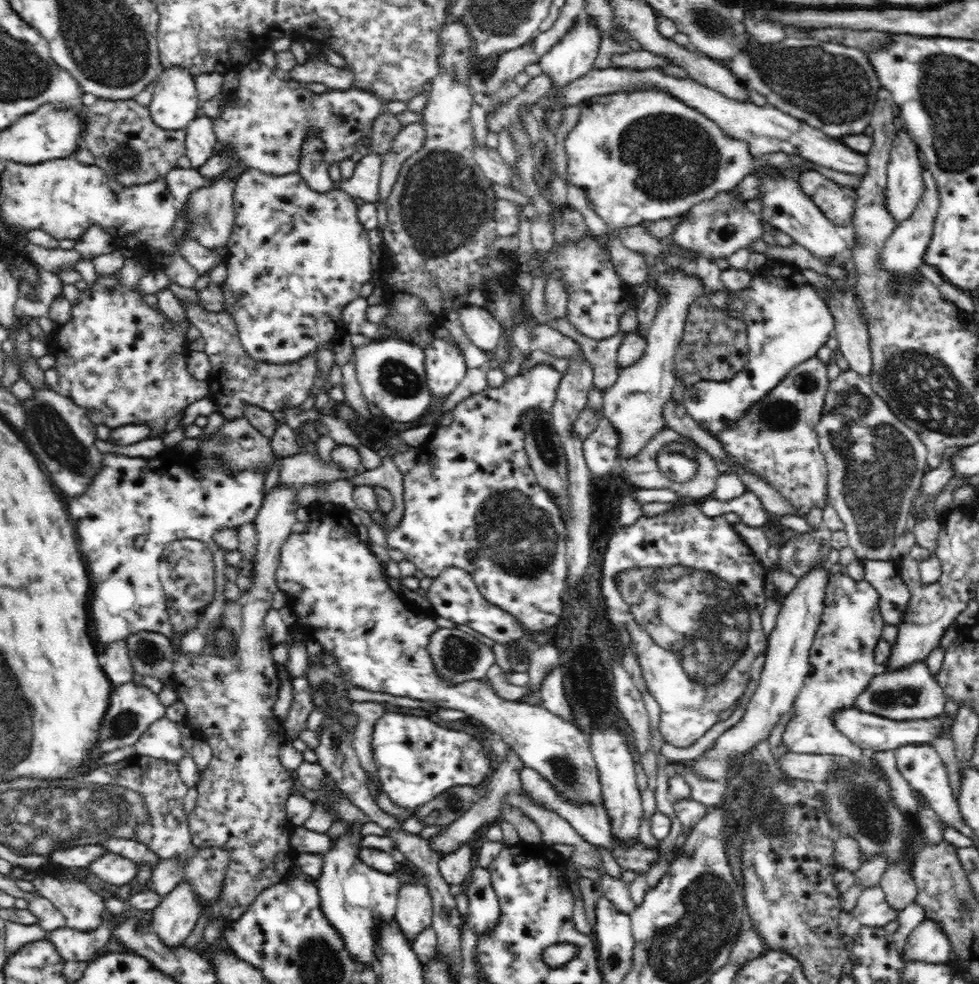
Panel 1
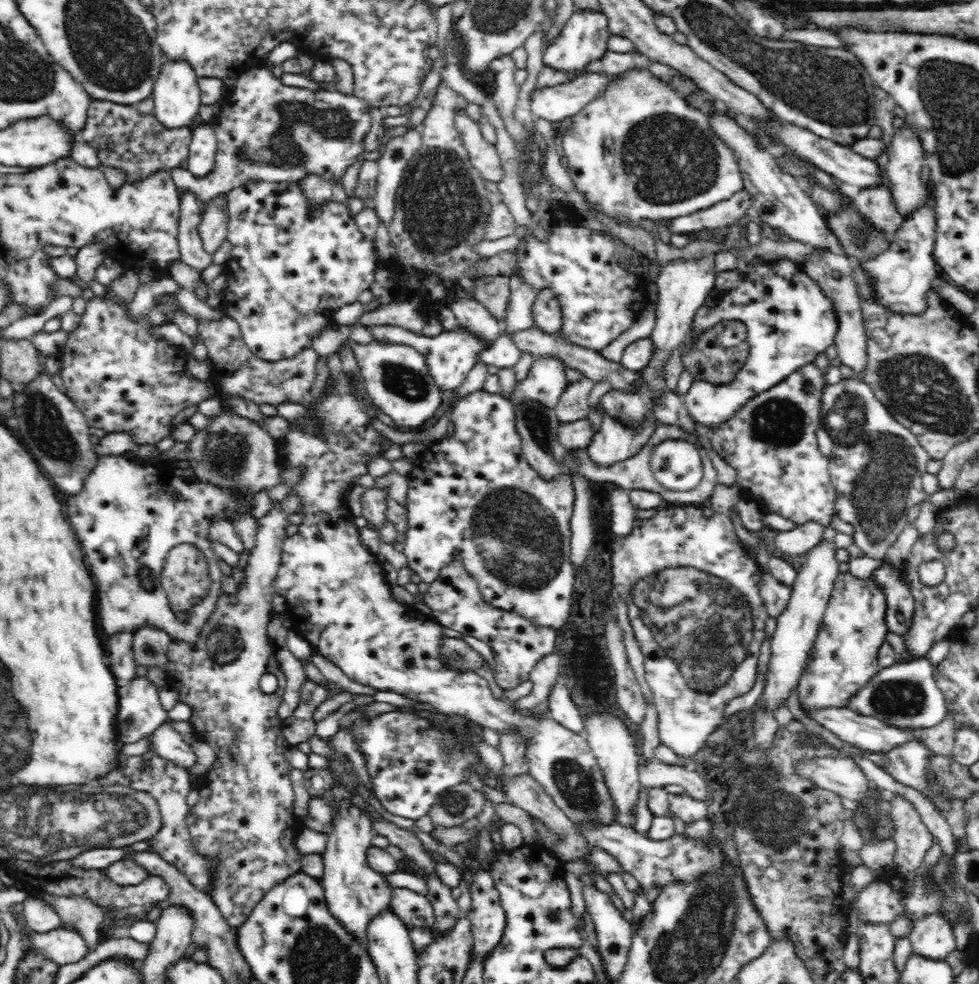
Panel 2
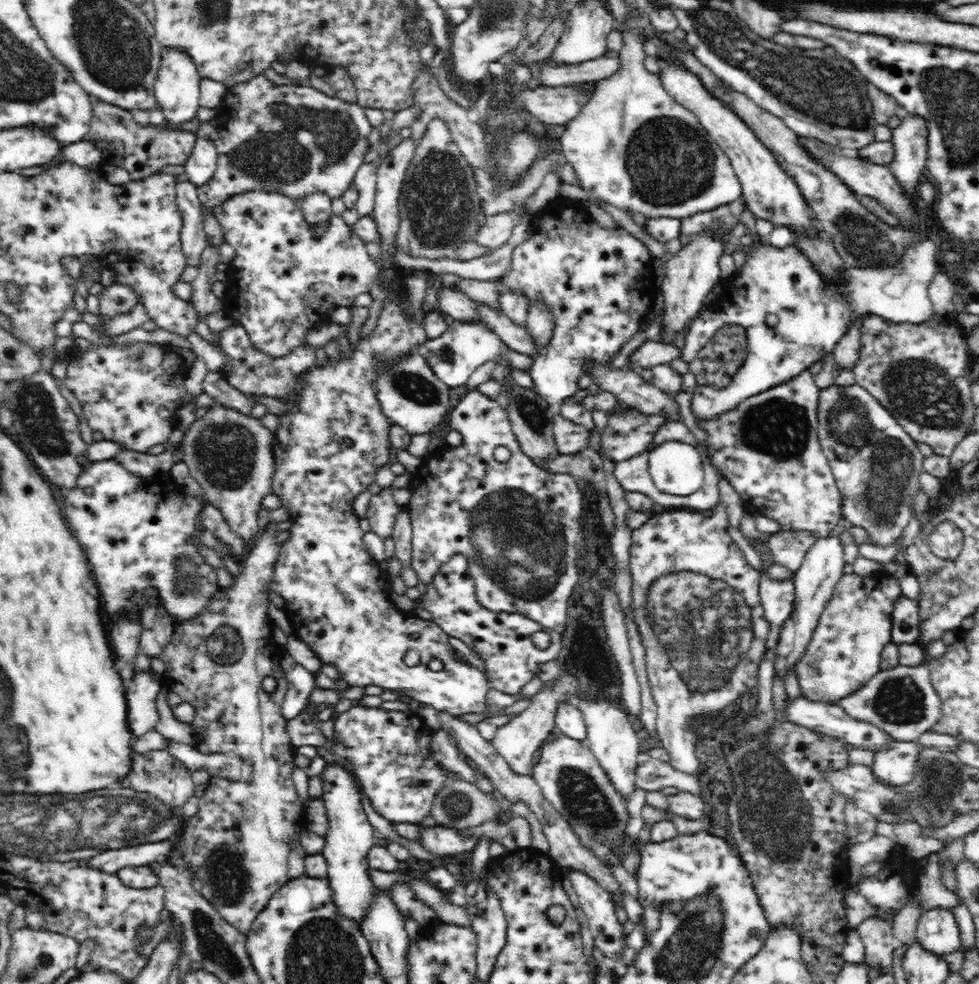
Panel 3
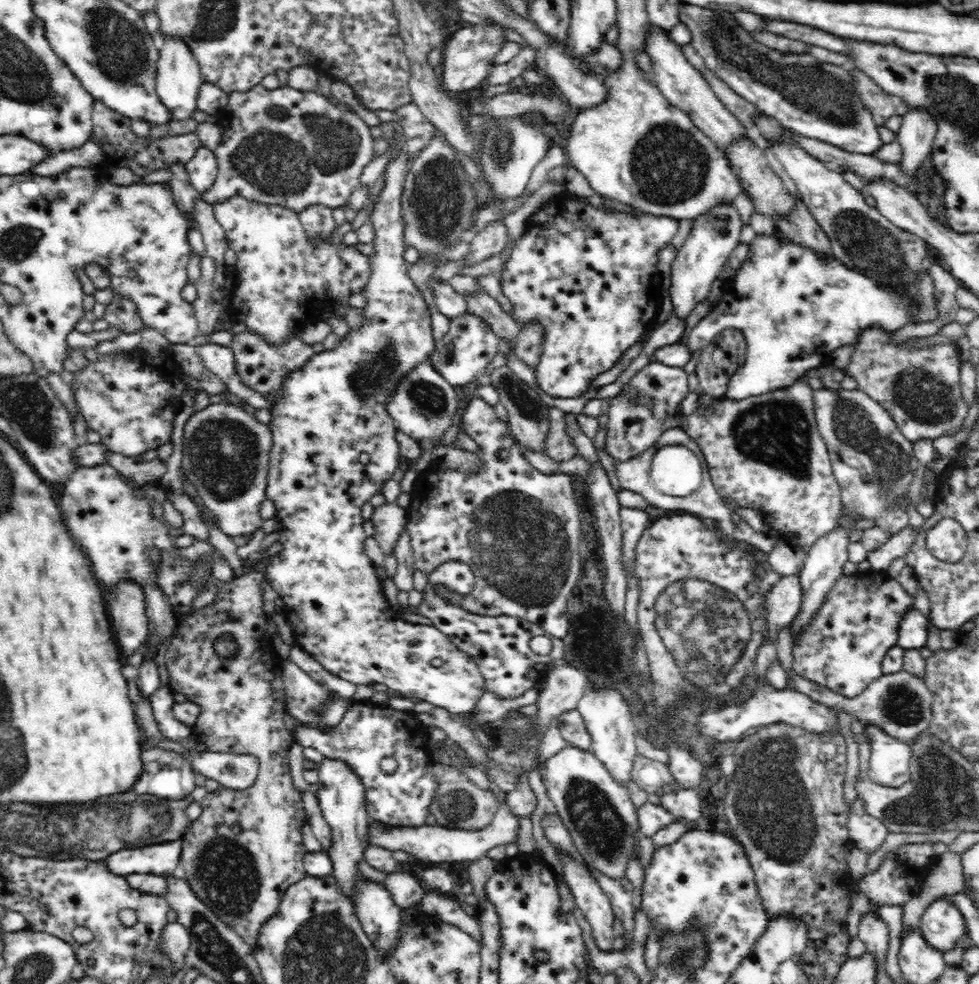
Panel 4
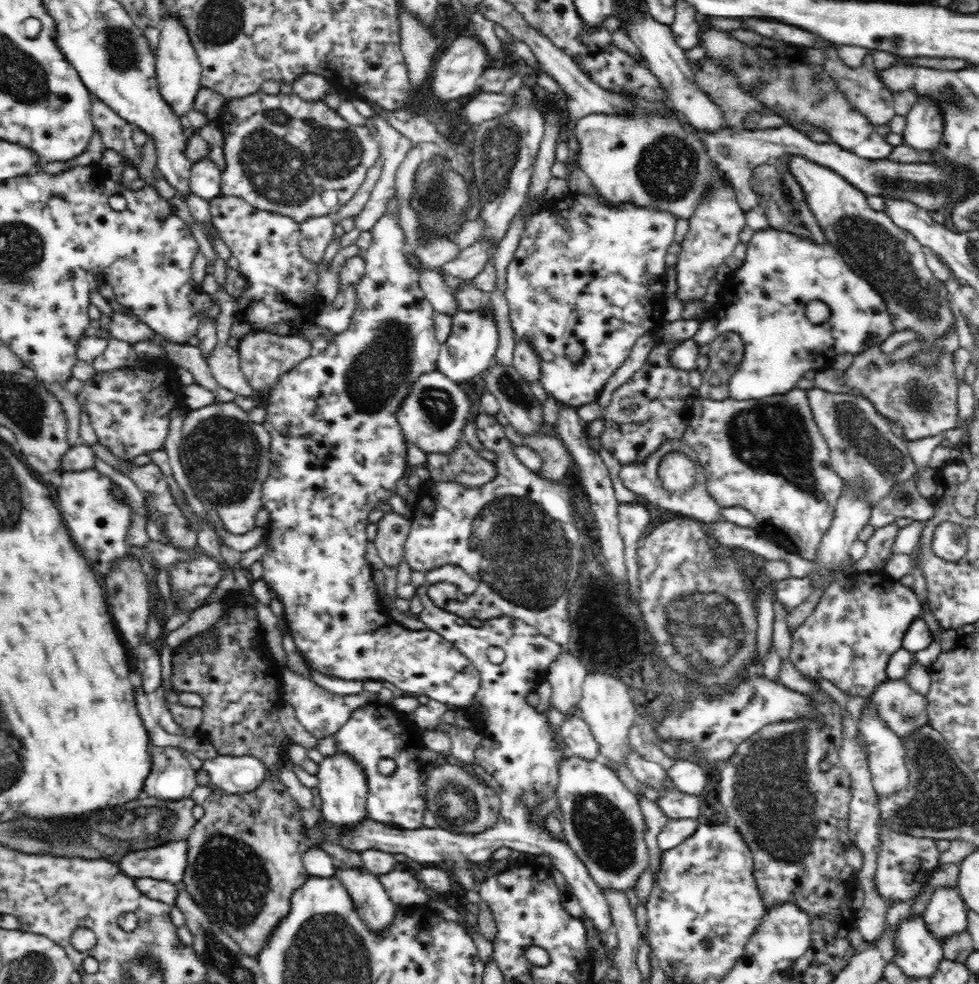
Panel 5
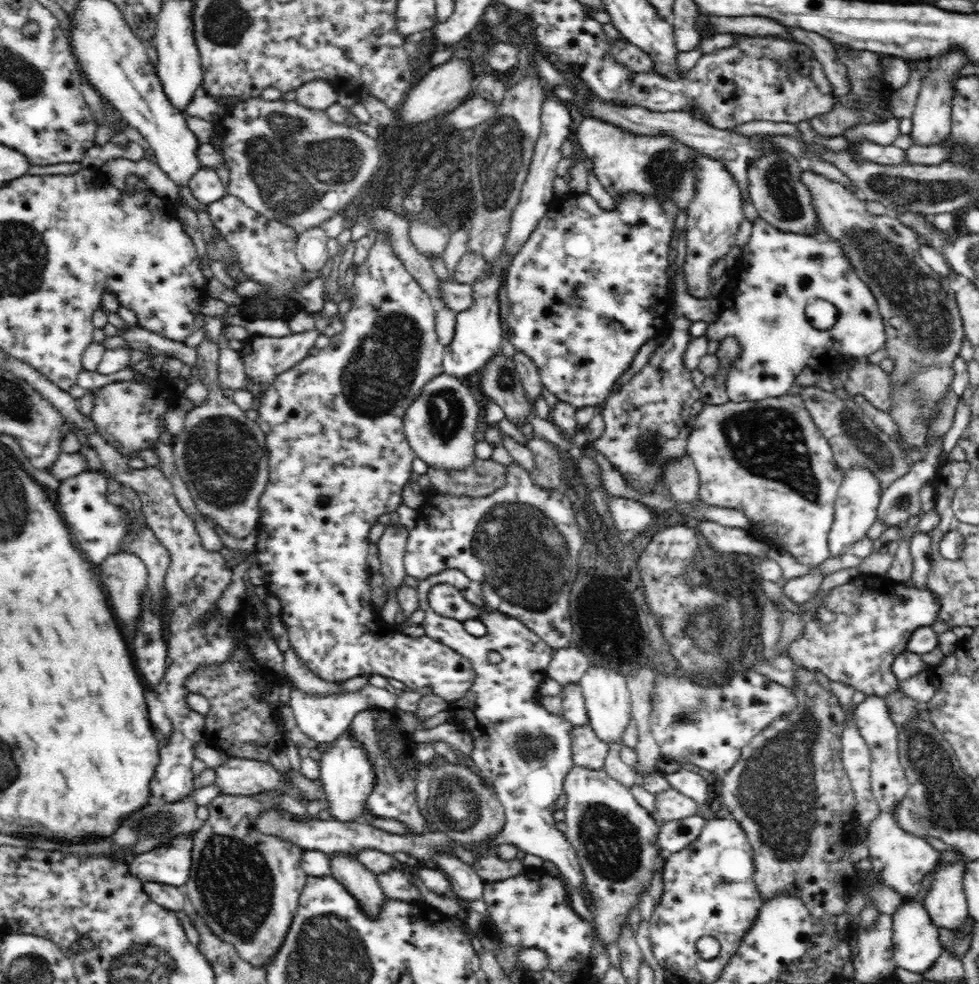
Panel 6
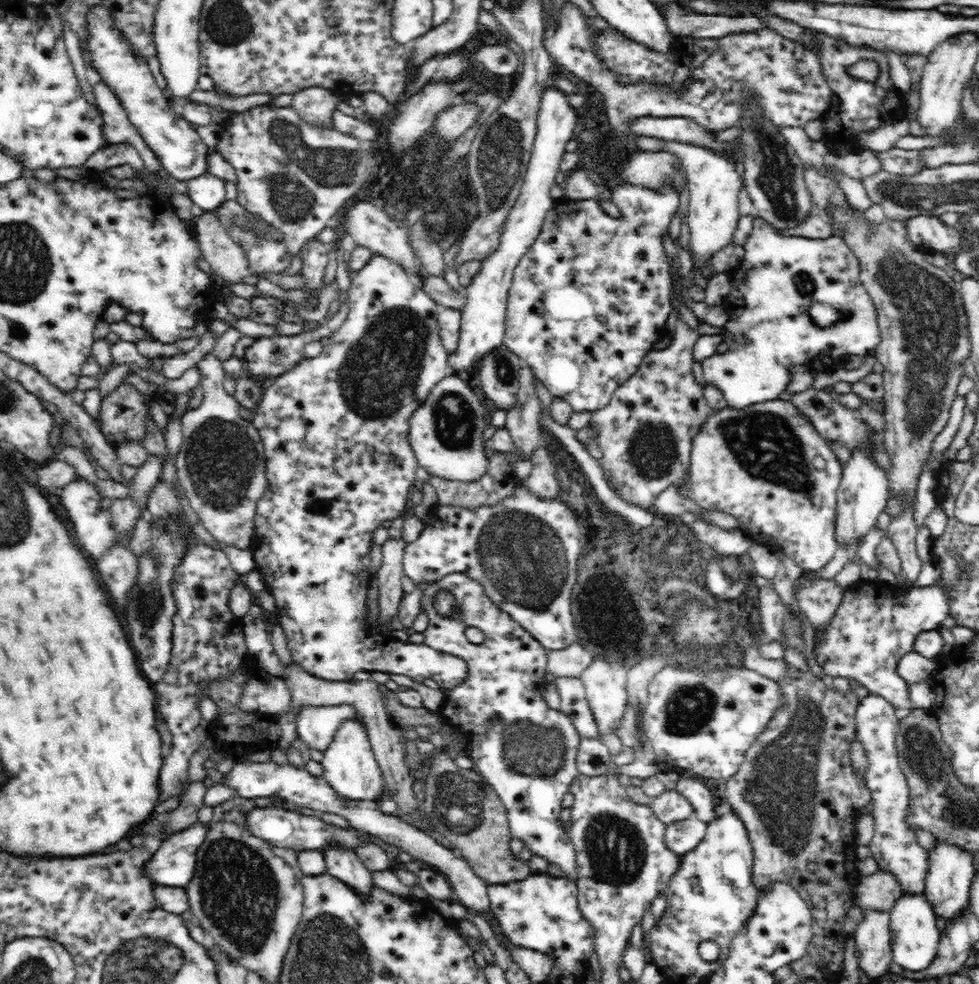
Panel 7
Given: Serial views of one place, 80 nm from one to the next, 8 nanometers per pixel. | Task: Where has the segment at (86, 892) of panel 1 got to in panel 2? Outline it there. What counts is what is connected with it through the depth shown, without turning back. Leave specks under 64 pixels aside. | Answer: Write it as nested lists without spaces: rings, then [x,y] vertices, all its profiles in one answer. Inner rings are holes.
[[[44,893],[43,898],[53,906],[62,922],[75,926],[88,944],[88,953],[94,951],[99,943],[98,928],[105,922],[100,906],[84,897],[54,897]]]

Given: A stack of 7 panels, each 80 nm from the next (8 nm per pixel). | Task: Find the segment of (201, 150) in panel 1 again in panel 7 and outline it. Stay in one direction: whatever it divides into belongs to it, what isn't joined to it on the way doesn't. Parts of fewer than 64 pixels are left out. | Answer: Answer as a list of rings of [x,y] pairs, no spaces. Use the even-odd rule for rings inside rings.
[[[210,173],[187,181],[187,195],[205,212],[216,210],[227,201],[225,182]]]

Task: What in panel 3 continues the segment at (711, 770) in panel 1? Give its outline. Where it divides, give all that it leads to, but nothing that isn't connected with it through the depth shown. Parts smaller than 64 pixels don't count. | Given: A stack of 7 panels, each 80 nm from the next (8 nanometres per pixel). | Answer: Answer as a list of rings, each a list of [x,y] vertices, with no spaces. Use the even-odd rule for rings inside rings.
[[[836,535],[817,539],[808,549],[800,568],[793,574],[796,600],[793,603],[792,614],[789,614],[781,626],[776,658],[776,670],[780,672],[782,680],[786,670],[794,668],[794,664],[798,664],[803,656],[804,649],[807,648],[816,625],[819,624],[820,614],[824,612],[825,606],[834,594],[833,590],[844,574],[843,568],[847,563],[844,561],[843,547],[840,537]]]

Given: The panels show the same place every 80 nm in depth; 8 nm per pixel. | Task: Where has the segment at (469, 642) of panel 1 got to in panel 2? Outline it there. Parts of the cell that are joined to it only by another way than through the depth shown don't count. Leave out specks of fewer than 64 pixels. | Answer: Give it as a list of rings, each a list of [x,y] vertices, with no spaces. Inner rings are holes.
[[[443,638],[441,656],[444,665],[455,670],[476,670],[484,664],[482,656],[463,640]]]

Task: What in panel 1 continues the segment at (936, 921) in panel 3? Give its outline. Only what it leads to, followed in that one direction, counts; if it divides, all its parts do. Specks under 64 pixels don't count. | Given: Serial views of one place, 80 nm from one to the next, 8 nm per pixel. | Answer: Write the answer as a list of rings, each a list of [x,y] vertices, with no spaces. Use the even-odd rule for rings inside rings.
[[[927,920],[910,932],[903,956],[907,961],[947,963],[951,950],[948,935],[935,921]]]

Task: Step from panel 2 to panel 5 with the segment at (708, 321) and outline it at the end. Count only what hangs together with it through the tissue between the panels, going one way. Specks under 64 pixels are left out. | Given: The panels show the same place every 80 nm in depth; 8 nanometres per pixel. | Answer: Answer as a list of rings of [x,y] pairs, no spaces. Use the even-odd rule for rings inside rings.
[[[770,226],[765,229],[754,230],[752,232],[751,239],[745,244],[746,245],[746,256],[743,260],[743,263],[734,271],[734,292],[738,302],[736,302],[736,310],[727,310],[726,306],[717,307],[712,314],[708,315],[704,320],[702,320],[702,326],[700,326],[700,332],[694,336],[694,341],[699,345],[706,348],[712,341],[716,340],[718,336],[721,336],[725,333],[738,334],[743,341],[744,346],[744,356],[742,363],[738,366],[738,369],[732,374],[732,377],[729,381],[729,397],[734,400],[748,400],[748,399],[761,399],[764,397],[769,397],[777,394],[787,393],[789,390],[792,390],[798,380],[802,378],[804,372],[807,372],[811,369],[819,370],[823,367],[823,362],[828,361],[829,359],[835,358],[835,356],[848,353],[850,355],[857,355],[861,351],[865,350],[866,344],[870,340],[875,340],[875,343],[882,345],[885,340],[893,334],[894,326],[892,325],[891,316],[889,313],[884,310],[885,304],[883,299],[878,295],[874,287],[864,280],[862,277],[857,275],[846,263],[845,260],[841,257],[840,254],[835,250],[835,248],[829,242],[822,242],[822,244],[816,244],[812,242],[809,238],[804,238],[803,236],[798,236],[792,234],[788,231],[776,230]],[[814,300],[820,300],[830,307],[832,311],[832,316],[830,316],[830,322],[828,324],[822,324],[822,326],[817,326],[808,320],[804,312],[806,304],[813,302]]]

